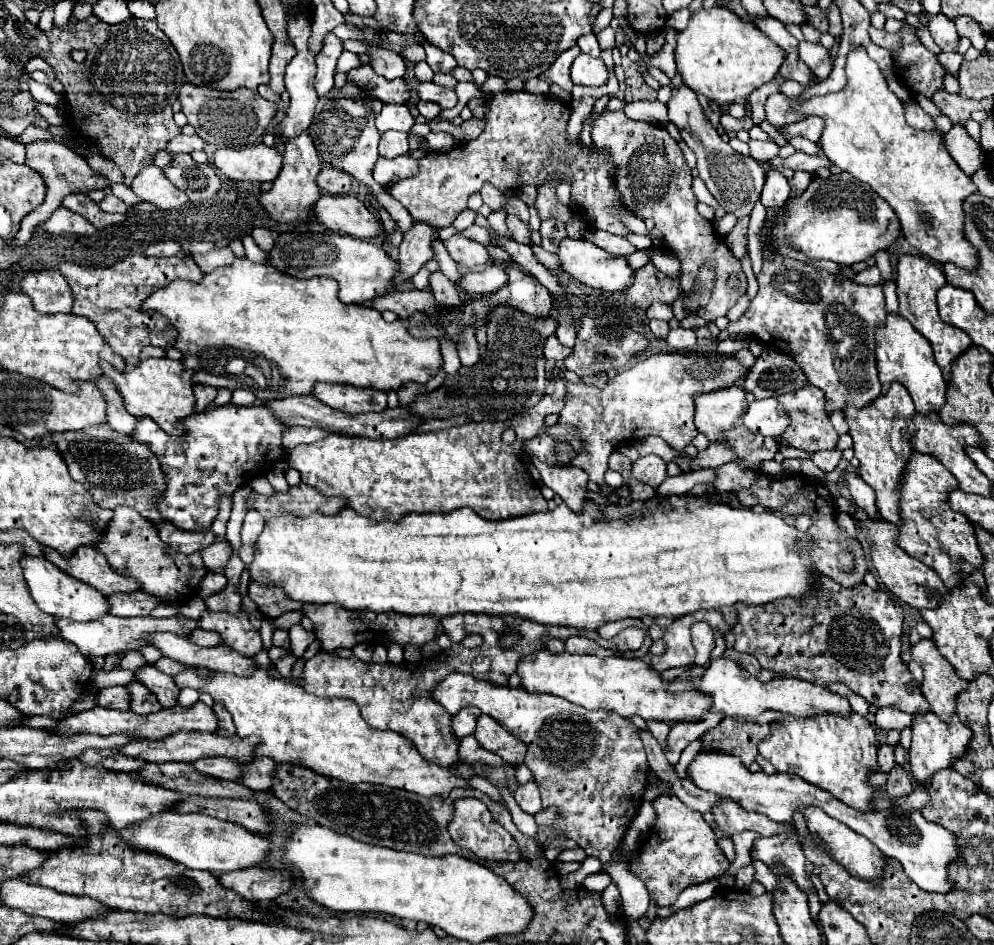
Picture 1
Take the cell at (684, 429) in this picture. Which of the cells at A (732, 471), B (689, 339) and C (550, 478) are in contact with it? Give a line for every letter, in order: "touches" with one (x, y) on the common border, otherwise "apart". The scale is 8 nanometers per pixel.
A: apart
B: touches (684, 351)
C: touches (582, 469)

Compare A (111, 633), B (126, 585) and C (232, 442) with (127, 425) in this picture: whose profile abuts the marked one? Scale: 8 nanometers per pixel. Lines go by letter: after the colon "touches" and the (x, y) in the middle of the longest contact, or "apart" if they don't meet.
A: apart
B: apart
C: touches (135, 427)

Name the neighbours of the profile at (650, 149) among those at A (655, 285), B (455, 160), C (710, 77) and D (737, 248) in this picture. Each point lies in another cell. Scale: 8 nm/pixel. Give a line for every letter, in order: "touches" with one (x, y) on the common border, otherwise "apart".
A: touches (680, 282)
B: touches (616, 173)
C: apart
D: touches (730, 250)

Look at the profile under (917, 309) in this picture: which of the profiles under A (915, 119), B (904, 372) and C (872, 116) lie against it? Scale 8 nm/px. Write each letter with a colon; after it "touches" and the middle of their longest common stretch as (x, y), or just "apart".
A: apart
B: touches (929, 344)
C: touches (931, 260)

